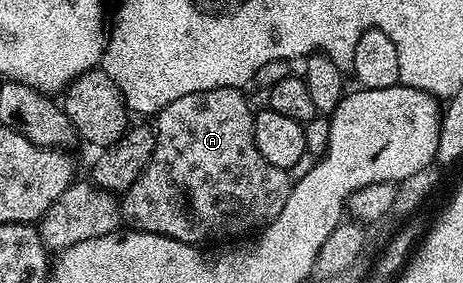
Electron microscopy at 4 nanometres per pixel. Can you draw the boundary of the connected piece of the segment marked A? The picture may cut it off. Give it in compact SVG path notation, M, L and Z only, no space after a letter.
M233 86L192 92L172 100L156 115L156 148L139 178L121 195L122 217L127 227L149 234L163 234L181 242L206 244L209 238L253 235L284 212L290 195L290 175L268 164L256 148L255 111L250 110L241 89Z

